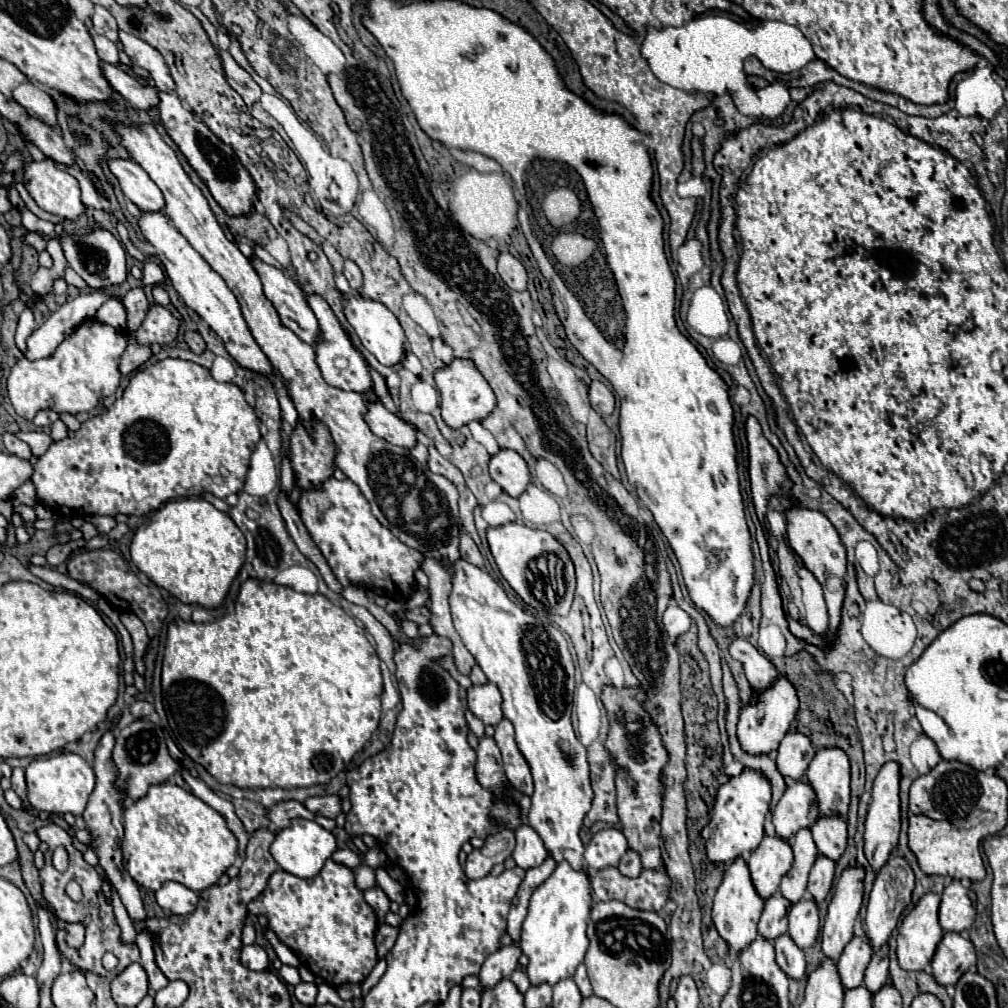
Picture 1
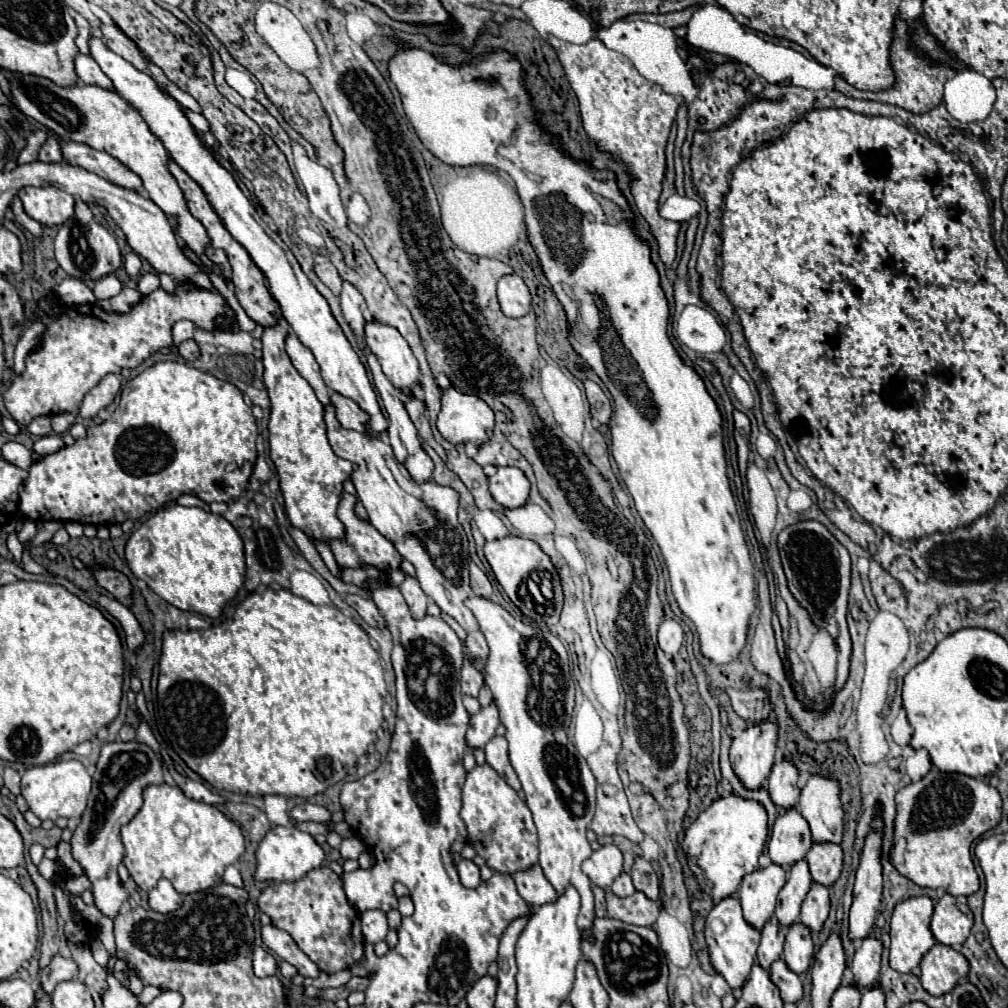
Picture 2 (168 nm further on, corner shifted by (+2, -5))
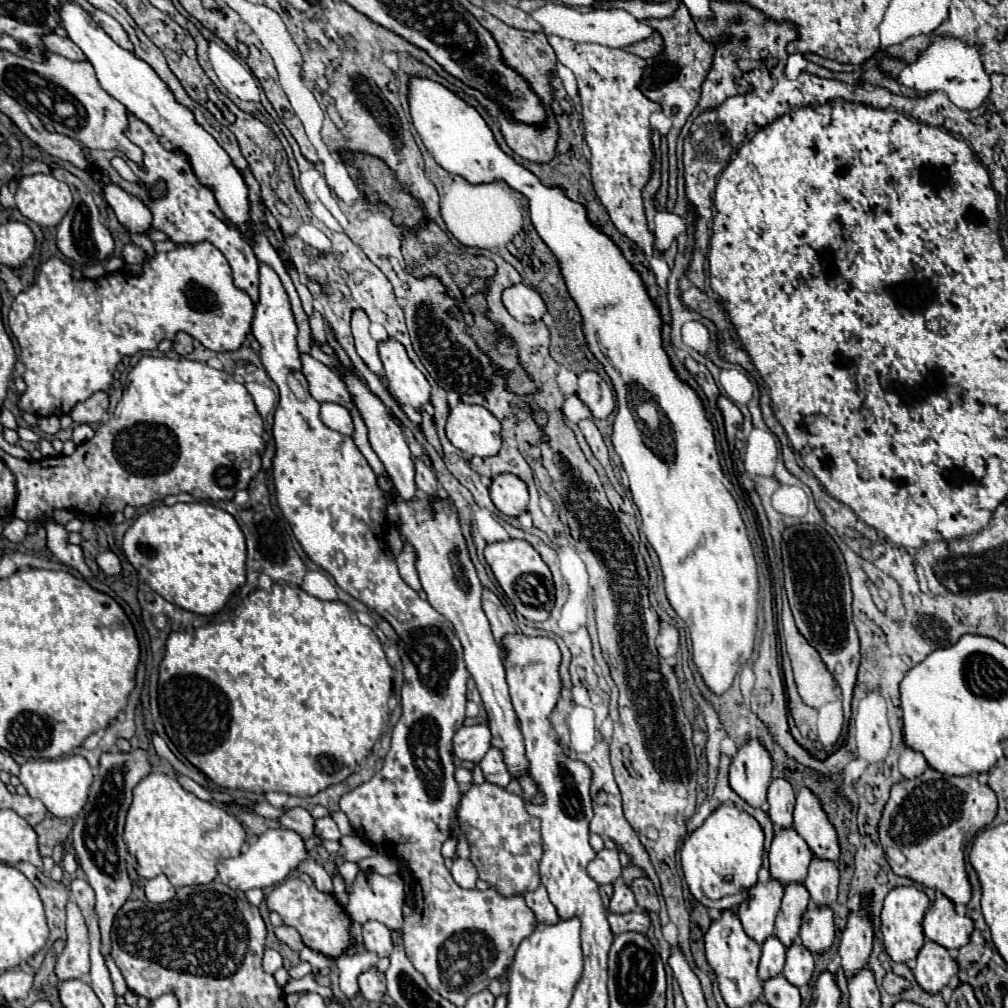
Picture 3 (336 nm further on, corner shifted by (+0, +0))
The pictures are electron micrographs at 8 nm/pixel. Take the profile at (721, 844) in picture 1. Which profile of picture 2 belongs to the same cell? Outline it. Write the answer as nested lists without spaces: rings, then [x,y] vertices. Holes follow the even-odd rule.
[[[736,793],[716,799],[704,809],[698,819],[688,827],[684,837],[684,851],[688,865],[696,875],[700,887],[718,903],[720,899],[734,895],[742,877],[758,867],[758,855],[762,853],[768,837],[768,817],[762,803],[744,799]]]

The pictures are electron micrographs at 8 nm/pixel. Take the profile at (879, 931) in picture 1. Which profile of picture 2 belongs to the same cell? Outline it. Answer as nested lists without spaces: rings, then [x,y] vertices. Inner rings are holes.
[[[868,935],[868,939],[862,939],[858,943],[852,961],[854,983],[858,987],[876,985],[878,971],[880,971],[880,957],[882,957],[882,941],[878,937]]]

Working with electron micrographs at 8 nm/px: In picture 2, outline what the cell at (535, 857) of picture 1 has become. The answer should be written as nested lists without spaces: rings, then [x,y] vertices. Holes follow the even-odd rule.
[[[534,863],[532,867],[528,867],[528,871],[516,871],[516,875],[512,877],[518,887],[518,893],[528,905],[538,907],[542,903],[556,901],[558,897],[554,887],[548,883],[544,871],[540,871],[540,863]]]

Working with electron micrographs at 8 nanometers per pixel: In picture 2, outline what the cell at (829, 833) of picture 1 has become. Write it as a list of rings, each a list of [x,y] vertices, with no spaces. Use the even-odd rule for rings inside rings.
[[[814,843],[806,855],[812,879],[832,887],[842,871],[842,855],[844,853],[838,843]]]

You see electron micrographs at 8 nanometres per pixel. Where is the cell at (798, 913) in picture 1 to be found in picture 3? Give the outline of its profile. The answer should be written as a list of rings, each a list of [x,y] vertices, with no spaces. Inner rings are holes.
[[[792,944],[786,950],[786,966],[784,966],[782,976],[790,984],[794,984],[796,988],[802,988],[802,986],[810,984],[812,974],[814,974],[814,956],[812,956],[812,952],[806,950],[800,944]]]

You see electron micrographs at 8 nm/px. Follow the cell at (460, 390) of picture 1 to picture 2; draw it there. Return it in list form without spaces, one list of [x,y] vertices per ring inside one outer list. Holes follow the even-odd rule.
[[[450,387],[442,391],[442,409],[436,427],[442,437],[454,445],[468,441],[482,445],[492,435],[494,411],[478,395]]]

